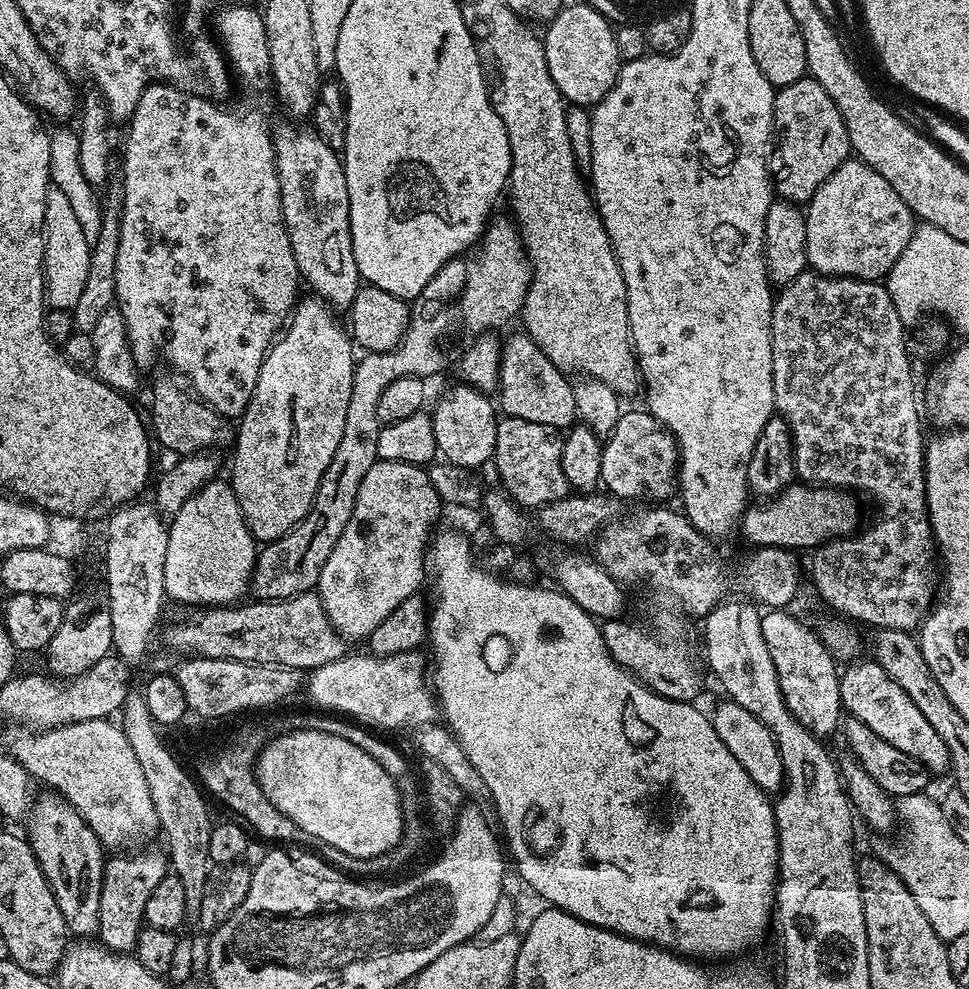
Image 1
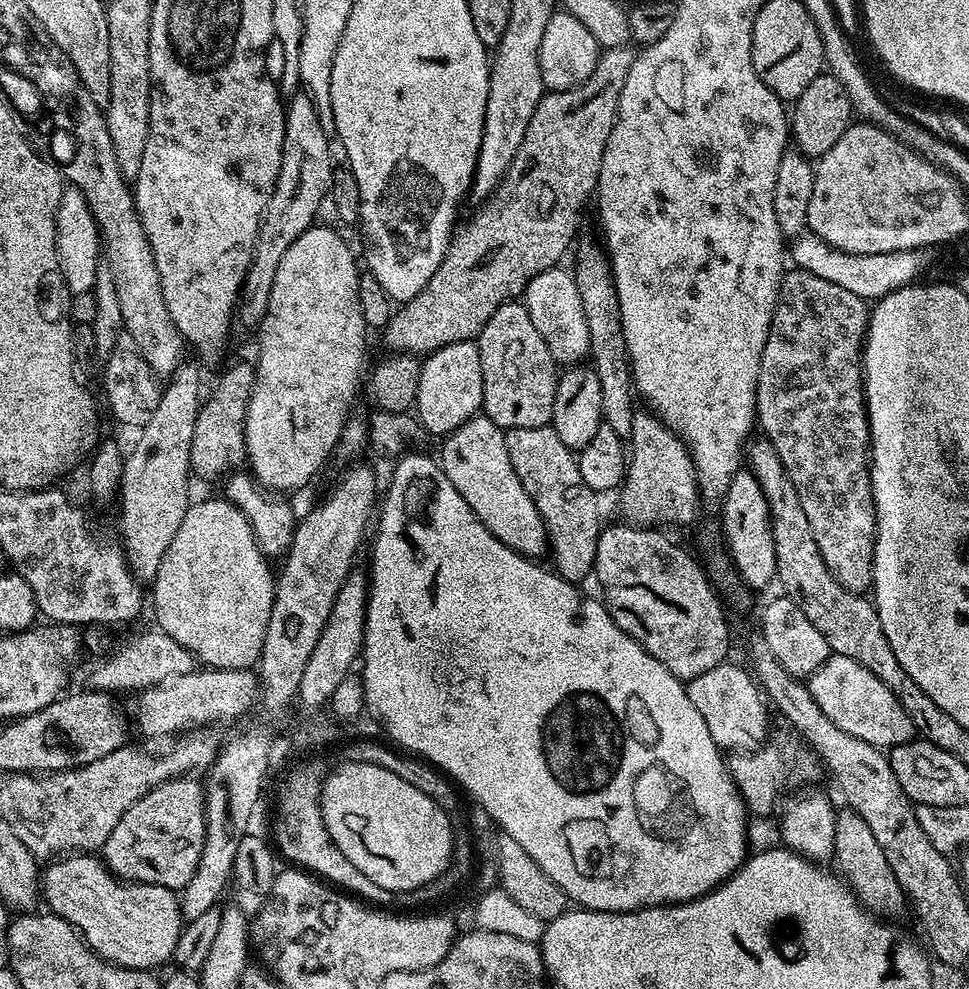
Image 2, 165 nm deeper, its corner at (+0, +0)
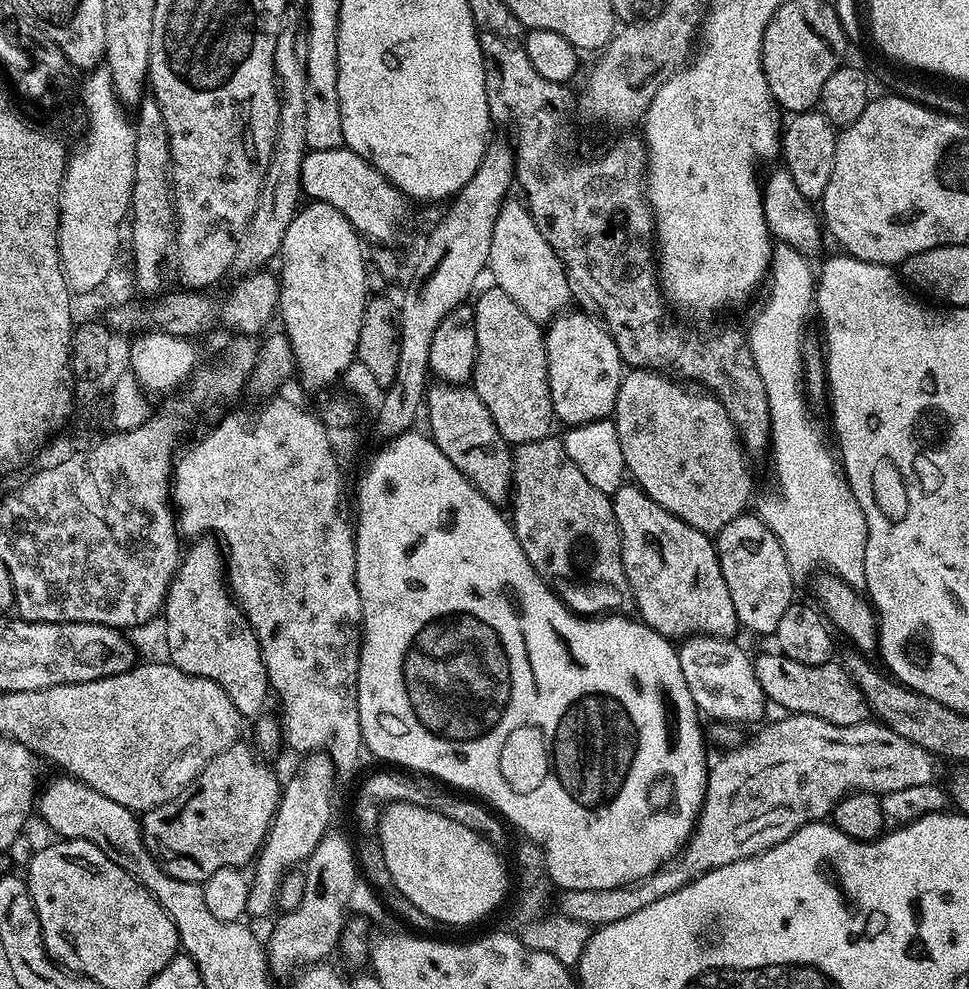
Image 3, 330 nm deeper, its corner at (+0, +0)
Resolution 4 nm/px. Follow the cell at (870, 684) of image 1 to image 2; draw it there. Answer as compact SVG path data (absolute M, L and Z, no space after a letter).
M829 655L826 663L813 676L807 677L806 683L814 702L818 702L818 710L822 710L830 722L846 730L846 734L870 742L870 746L891 750L899 744L907 744L917 735L914 722L910 722L906 710L902 710L890 686L886 686L882 678L874 678L874 674L870 674L862 662L854 662L854 658Z

